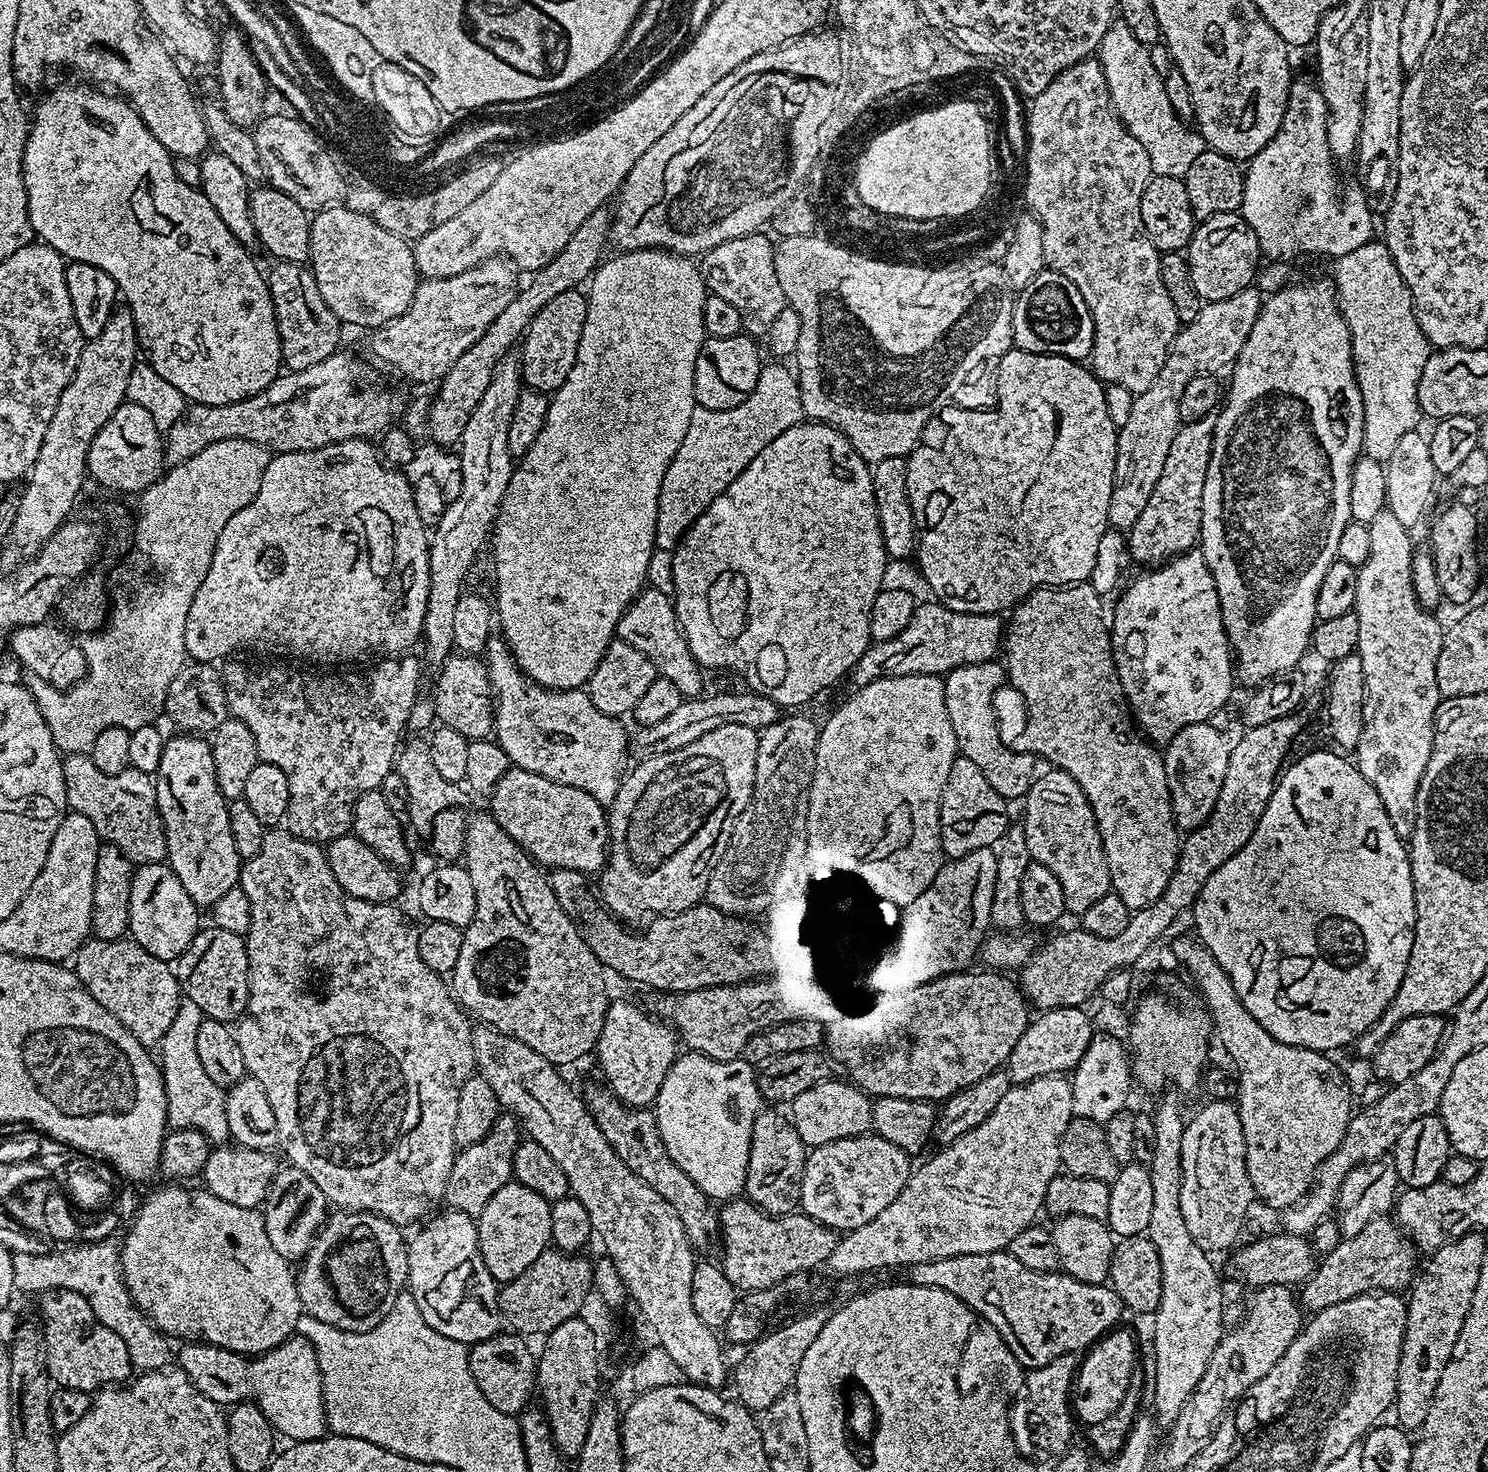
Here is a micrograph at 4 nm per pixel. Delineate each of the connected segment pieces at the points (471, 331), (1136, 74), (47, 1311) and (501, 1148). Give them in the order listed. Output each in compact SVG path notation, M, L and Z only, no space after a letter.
M493 258L482 261L470 270L462 270L462 274L454 274L454 278L421 279L406 314L371 333L373 354L382 363L397 368L412 380L439 381L447 374L448 368L454 366L454 362L458 362L458 358L462 358L462 354L466 354L466 350L470 350L478 338L482 338L490 322L494 322L494 318L498 318L498 314L502 314L502 310L512 301L518 291L516 275L517 269L507 259Z
M1117 22L1110 26L1110 30L1106 30L1106 38L1102 38L1098 49L1098 59L1106 74L1112 108L1126 130L1130 130L1130 134L1142 142L1146 154L1150 154L1153 173L1183 178L1198 154L1206 151L1206 145L1199 131L1181 120L1174 106L1170 106L1170 98L1166 98L1164 77L1158 74L1158 70L1154 70L1154 62L1150 62L1148 50L1149 45L1134 38L1130 26Z
M50 1289L39 1300L44 1366L59 1387L95 1394L102 1388L123 1385L133 1375L126 1343L95 1317L86 1297L74 1290Z
M502 1114L494 1122L490 1134L482 1138L482 1142L474 1142L474 1146L459 1149L450 1170L450 1182L446 1182L444 1204L451 1211L478 1218L482 1210L486 1210L486 1202L490 1202L490 1198L494 1198L494 1194L498 1194L498 1190L502 1190L502 1186L513 1179L512 1159L521 1139L522 1132L517 1121L511 1115Z

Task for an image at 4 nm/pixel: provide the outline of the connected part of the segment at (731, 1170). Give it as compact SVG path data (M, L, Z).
M688 1050L677 1055L666 1078L662 1078L662 1090L658 1090L656 1095L654 1111L658 1134L662 1134L666 1151L692 1179L694 1186L698 1186L698 1190L702 1190L713 1202L737 1199L744 1191L754 1122L756 1115L762 1111L762 1097L756 1085L756 1073L757 1069L743 1058L718 1062Z

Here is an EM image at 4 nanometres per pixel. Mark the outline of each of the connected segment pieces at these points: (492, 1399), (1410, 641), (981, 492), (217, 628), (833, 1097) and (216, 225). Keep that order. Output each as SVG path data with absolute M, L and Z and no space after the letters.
M501 1331L499 1336L486 1338L482 1342L471 1345L468 1350L470 1374L474 1374L474 1382L478 1382L478 1390L482 1390L486 1402L494 1406L494 1410L502 1410L502 1414L519 1417L529 1407L528 1399L533 1399L536 1387L537 1353L527 1339L511 1331Z
M1387 510L1380 513L1376 520L1370 524L1370 554L1366 558L1364 564L1359 565L1356 577L1358 578L1358 598L1356 599L1356 607L1354 609L1358 618L1358 653L1361 662L1364 664L1364 729L1362 730L1362 738L1356 744L1354 749L1354 763L1356 769L1366 778L1366 782L1370 782L1370 786L1374 786L1374 790L1378 794L1378 798L1382 798L1382 806L1386 806L1386 818L1390 818L1390 822L1394 826L1394 830L1402 838L1411 837L1416 819L1418 818L1418 786L1422 782L1422 774L1426 774L1426 762L1430 762L1430 754L1434 746L1434 734L1436 733L1436 713L1440 710L1442 697L1438 688L1438 681L1435 678L1435 666L1438 663L1439 651L1443 648L1443 640L1445 629L1435 620L1433 613L1425 608L1419 600L1416 599L1416 591L1414 590L1414 582L1412 581L1412 558L1414 555L1414 547L1412 548L1412 540L1409 529L1402 526L1402 522L1398 522L1398 518L1394 518L1394 514L1390 514Z
M1015 346L1008 349L1005 356L1001 356L998 361L998 371L996 372L996 406L987 410L973 410L963 406L945 406L938 413L938 420L948 427L948 433L944 436L944 441L935 448L932 444L921 442L916 449L906 457L908 469L906 470L906 490L910 498L910 506L914 510L914 522L918 533L918 547L914 553L915 559L920 559L920 572L924 575L924 580L928 583L928 588L935 599L950 610L973 612L976 615L990 615L992 613L1004 614L1016 607L1025 596L1035 592L1037 588L1049 586L1067 586L1070 584L1083 584L1089 579L1094 570L1094 558L1098 558L1098 542L1102 542L1102 534L1109 531L1108 515L1110 514L1110 494L1114 490L1114 474L1116 473L1116 434L1118 429L1114 423L1110 422L1110 413L1106 406L1105 385L1097 378L1091 367L1085 366L1079 360L1062 358L1061 356L1051 356L1050 354L1038 354L1037 352L1024 352Z
M371 439L343 440L337 444L327 444L318 450L302 450L301 452L277 452L271 457L266 466L265 474L262 475L261 485L253 500L242 510L238 510L226 526L222 528L221 534L217 538L214 546L214 558L210 562L210 570L206 570L206 578L202 578L202 586L194 594L190 602L190 614L186 614L186 630L184 631L184 650L193 661L201 664L212 664L220 662L223 656L228 656L231 652L240 652L243 648L249 648L252 652L273 652L276 656L301 656L304 660L352 660L355 656L364 656L367 652L384 652L380 654L404 654L409 651L412 643L421 639L424 630L424 619L426 618L426 602L430 598L430 554L428 553L428 542L430 532L424 526L421 518L418 518L417 507L415 506L415 496L413 481L404 477L399 467L389 466L382 459L377 445Z
M837 1078L823 1080L791 1101L790 1119L805 1147L813 1148L842 1138L867 1135L872 1128L872 1100L855 1084Z
M64 84L61 88L54 89L41 102L40 113L31 117L22 158L22 170L24 171L24 189L28 195L28 217L32 223L33 233L43 243L58 250L58 254L63 256L65 261L77 260L86 262L90 266L98 266L98 270L106 270L106 274L114 278L119 295L134 318L139 351L143 355L144 352L148 355L145 356L147 364L158 375L170 382L172 387L180 391L185 401L192 404L222 406L250 398L266 390L266 386L270 386L270 382L274 382L274 378L282 372L276 307L270 298L265 273L262 268L260 272L255 258L248 253L251 251L240 244L238 238L230 234L230 230L226 230L226 222L218 218L218 210L210 206L204 193L199 188L186 186L186 182L182 182L182 178L174 174L172 153L166 150L166 146L162 146L162 142L158 142L158 138L154 138L154 134L142 122L135 108L128 103L127 99L116 96L107 96L106 93L99 92L88 84L80 84L77 88Z

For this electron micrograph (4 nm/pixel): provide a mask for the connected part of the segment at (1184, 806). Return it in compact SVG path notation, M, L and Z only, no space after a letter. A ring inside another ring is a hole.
M1205 722L1186 726L1178 730L1178 734L1174 734L1174 738L1167 741L1163 749L1172 814L1176 817L1177 829L1201 828L1210 818L1214 804L1218 802L1218 794L1222 794L1226 762L1230 762L1230 740L1214 725L1215 723Z

